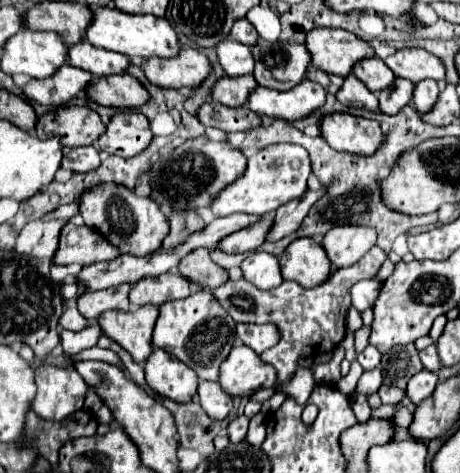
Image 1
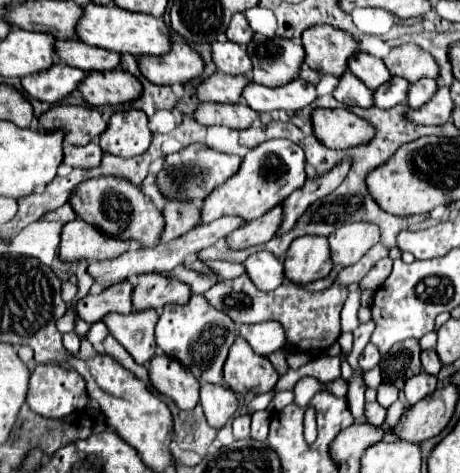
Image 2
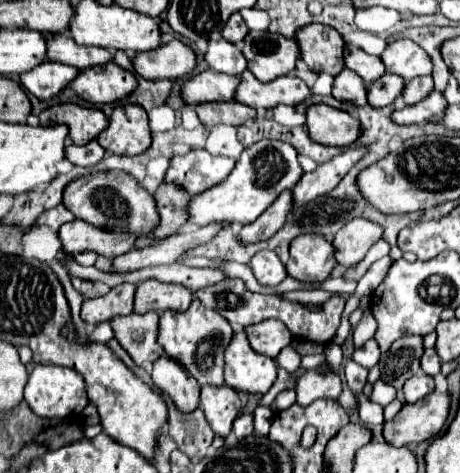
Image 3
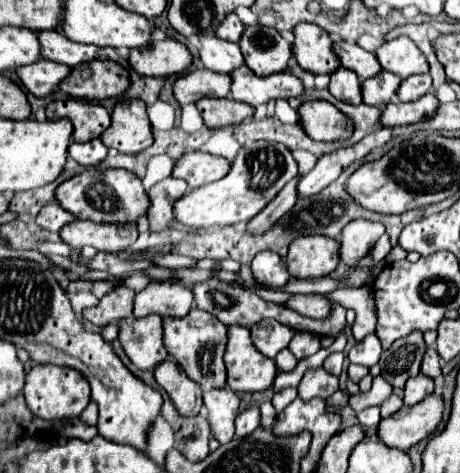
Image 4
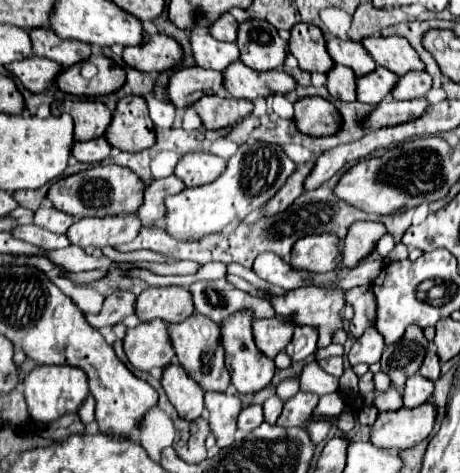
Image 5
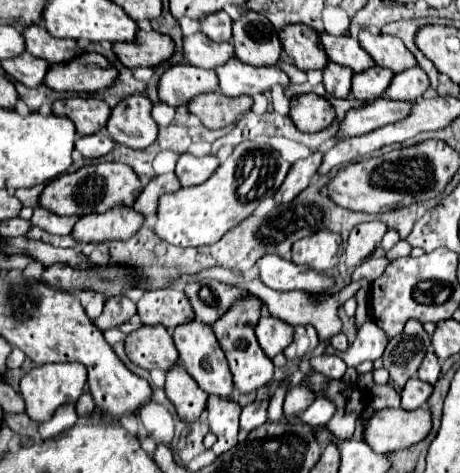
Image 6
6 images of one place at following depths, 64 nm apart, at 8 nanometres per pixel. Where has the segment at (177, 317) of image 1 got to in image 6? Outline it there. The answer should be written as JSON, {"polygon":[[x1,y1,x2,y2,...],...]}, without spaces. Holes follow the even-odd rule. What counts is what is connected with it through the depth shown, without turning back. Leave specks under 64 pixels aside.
{"polygon":[[192,320,186,324,176,326,174,330,174,344,178,348,180,354,180,362,184,364,186,372,198,382,198,386,208,392,208,394,218,394,218,396,228,396,232,392,232,374,226,362,226,356,216,340,216,334,212,330,210,324,200,322,200,320]]}

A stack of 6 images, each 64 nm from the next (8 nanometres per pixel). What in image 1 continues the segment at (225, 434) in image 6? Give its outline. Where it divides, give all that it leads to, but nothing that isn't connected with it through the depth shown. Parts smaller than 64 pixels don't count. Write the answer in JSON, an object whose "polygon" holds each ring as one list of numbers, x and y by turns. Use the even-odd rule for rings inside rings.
{"polygon":[[200,382,198,396,204,412,212,418,226,418,232,410,232,396,218,382]]}

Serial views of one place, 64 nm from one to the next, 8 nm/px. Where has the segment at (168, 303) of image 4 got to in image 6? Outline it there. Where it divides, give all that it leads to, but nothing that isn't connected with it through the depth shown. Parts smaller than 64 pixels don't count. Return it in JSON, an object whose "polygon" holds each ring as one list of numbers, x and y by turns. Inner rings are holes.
{"polygon":[[176,288,144,292,138,300,138,316,142,324,162,324,170,332,178,324,194,320,188,296]]}

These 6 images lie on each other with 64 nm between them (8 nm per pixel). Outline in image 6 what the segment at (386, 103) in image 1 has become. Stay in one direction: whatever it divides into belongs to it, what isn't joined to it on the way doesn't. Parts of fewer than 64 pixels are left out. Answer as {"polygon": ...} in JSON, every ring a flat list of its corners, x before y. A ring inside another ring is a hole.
{"polygon":[[372,66,360,74,354,74,352,78,352,96,360,102,372,102,384,96,390,82,394,78,394,72,388,68]]}

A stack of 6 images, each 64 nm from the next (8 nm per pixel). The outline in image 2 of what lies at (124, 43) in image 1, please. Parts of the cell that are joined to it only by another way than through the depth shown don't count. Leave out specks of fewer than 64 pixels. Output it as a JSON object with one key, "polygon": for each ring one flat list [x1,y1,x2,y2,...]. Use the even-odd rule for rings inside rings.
{"polygon":[[88,4,84,8,82,20,78,22,76,34,78,34,78,40,82,40,82,42,86,42,90,46,106,48,106,50,112,50,112,52,118,52,118,54,164,56,172,48,172,44,170,44,170,32,168,32,168,26,164,24,162,18,148,16,148,14,128,12,128,10,116,8,114,4,110,4,110,6]]}

